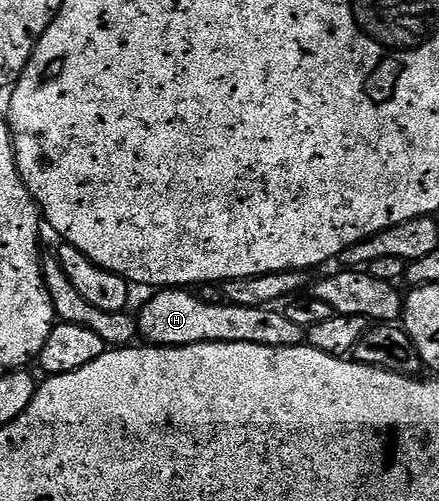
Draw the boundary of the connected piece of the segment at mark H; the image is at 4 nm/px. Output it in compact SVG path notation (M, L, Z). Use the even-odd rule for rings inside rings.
M166 287L136 313L138 337L154 347L199 345L200 343L252 343L264 347L296 347L307 340L308 330L292 323L285 312L274 307L244 307L201 301L193 292L182 287Z

